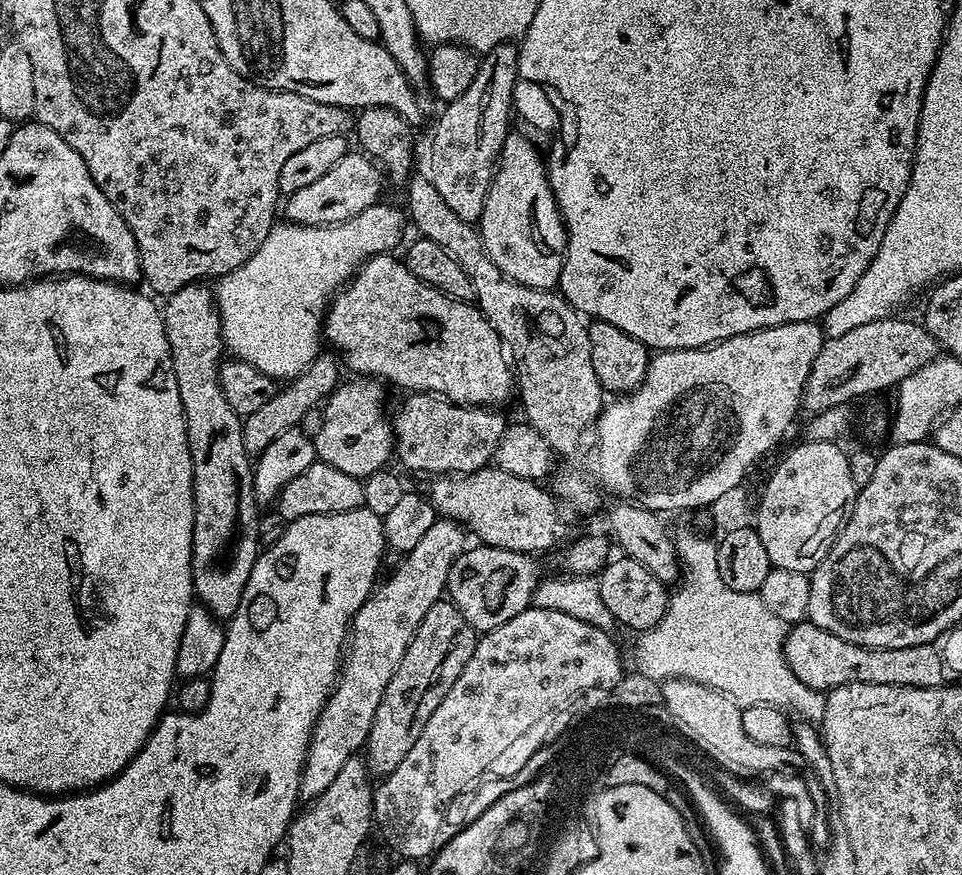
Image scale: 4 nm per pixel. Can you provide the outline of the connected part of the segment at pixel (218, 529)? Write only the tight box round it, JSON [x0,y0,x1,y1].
[162,282,261,622]

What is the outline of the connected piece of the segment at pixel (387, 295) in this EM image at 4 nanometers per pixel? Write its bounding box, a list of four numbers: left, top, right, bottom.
[322,254,514,406]

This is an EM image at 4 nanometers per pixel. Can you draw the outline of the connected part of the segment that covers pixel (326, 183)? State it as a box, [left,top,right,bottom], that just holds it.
[282,150,384,226]

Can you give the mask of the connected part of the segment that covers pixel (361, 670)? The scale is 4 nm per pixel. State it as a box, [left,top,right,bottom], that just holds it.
[300,519,466,802]

